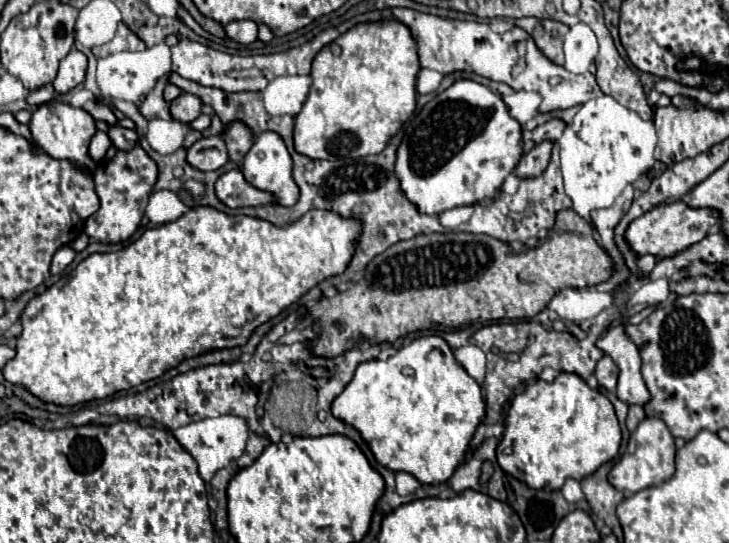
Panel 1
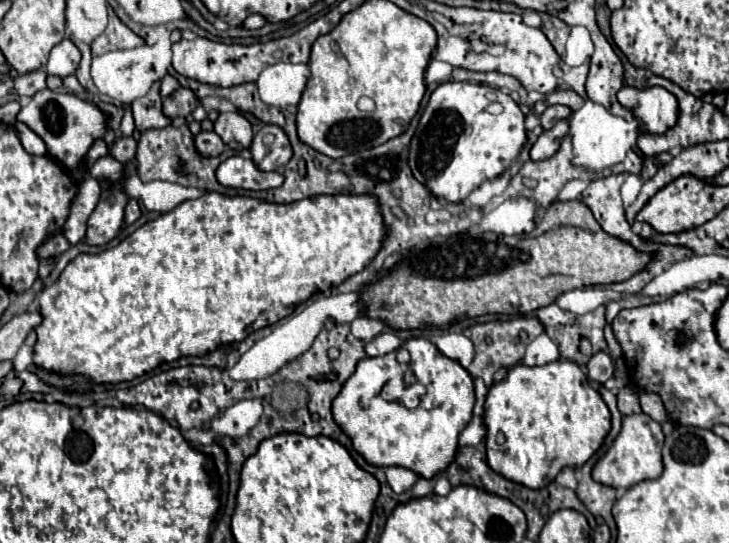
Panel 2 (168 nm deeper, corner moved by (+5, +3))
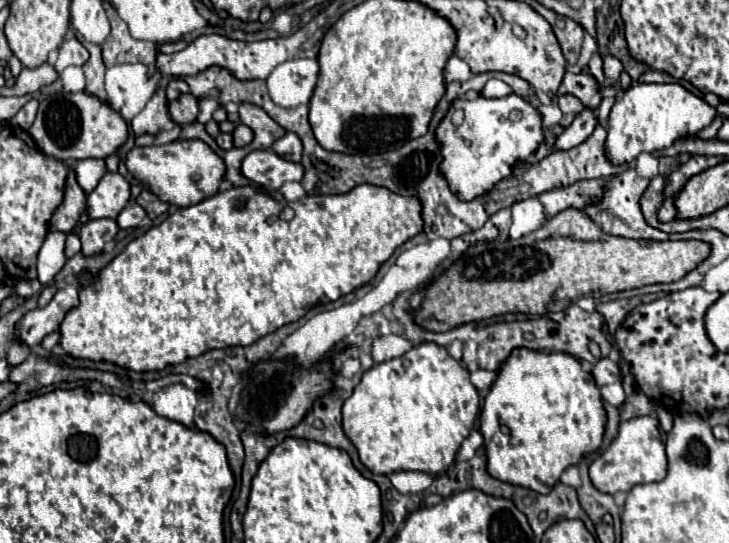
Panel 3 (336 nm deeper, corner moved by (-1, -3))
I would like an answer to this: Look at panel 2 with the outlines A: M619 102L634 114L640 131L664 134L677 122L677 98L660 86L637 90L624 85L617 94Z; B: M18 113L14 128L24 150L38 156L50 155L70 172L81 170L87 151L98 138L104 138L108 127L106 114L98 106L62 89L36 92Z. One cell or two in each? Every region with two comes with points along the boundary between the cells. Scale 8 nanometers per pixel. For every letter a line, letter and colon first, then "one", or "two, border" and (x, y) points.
A: one
B: two, border (18, 121), (22, 121), (42, 141), (48, 154)

